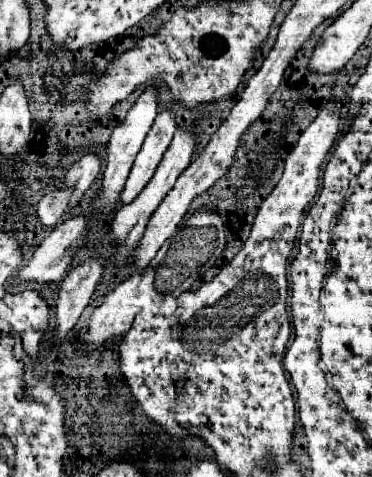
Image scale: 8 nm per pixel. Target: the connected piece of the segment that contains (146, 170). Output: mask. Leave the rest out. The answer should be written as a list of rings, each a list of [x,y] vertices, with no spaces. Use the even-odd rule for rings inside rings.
[[[162,110],[156,116],[156,120],[154,120],[154,124],[152,124],[152,128],[148,132],[148,136],[146,136],[146,140],[142,144],[142,150],[138,152],[138,156],[134,160],[132,172],[130,172],[128,180],[126,180],[126,186],[124,186],[122,194],[120,194],[120,200],[124,204],[130,202],[130,200],[134,200],[134,196],[154,176],[154,170],[160,164],[166,148],[170,146],[174,132],[176,132],[174,112],[172,110]]]

